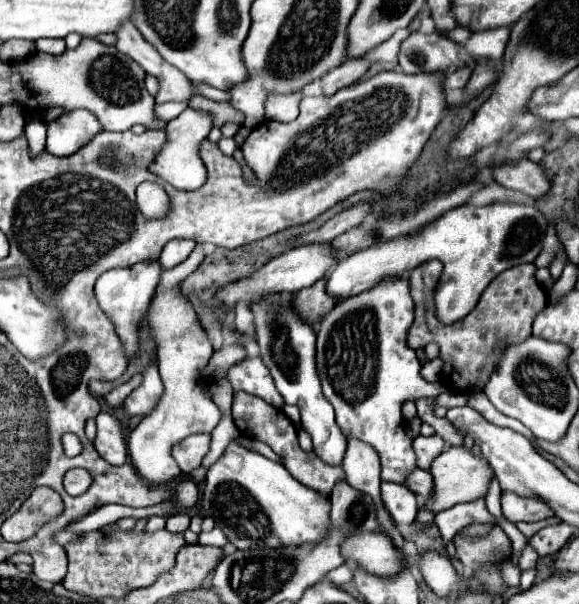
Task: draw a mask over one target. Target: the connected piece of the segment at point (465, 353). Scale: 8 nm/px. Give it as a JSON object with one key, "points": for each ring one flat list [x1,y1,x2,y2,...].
{"points":[[428,260,416,266,414,270,410,270,410,288,416,304,416,320,408,334,410,348,418,350,430,342,436,342,440,346,438,358,442,360,442,382,448,384,448,388,458,392,484,388,490,374,496,370,504,350,508,346,524,342,532,334,532,320,546,306,546,292,542,290,542,286,538,286,534,272,534,264,522,264,500,272,482,292,476,310,464,320,446,326,434,316,434,288,442,274,442,262]]}

